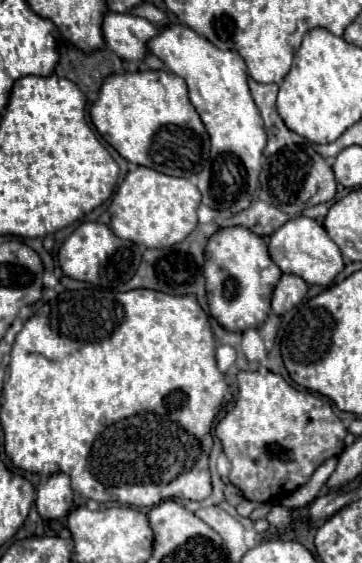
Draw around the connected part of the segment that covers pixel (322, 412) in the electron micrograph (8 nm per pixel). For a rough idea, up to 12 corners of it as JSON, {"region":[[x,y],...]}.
{"region":[[270,370],[238,372],[216,436],[230,482],[270,502],[346,436],[332,406]]}

